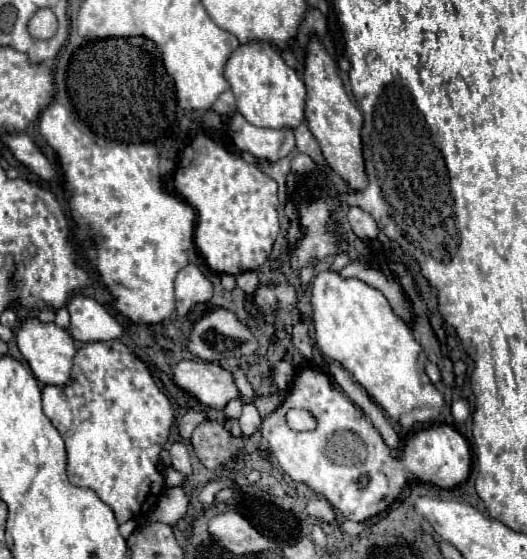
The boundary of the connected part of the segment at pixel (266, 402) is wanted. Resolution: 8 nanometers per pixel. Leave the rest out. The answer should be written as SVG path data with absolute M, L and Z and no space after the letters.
M273 394L273 396L257 396L255 404L257 404L257 410L259 410L261 418L267 418L271 412L277 410L277 406L279 406L279 396L277 396L277 394Z

